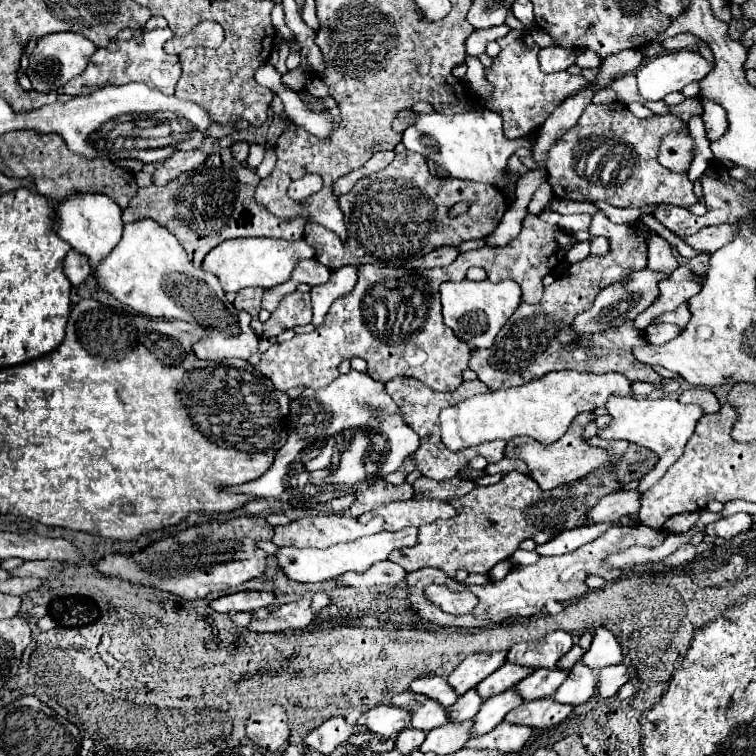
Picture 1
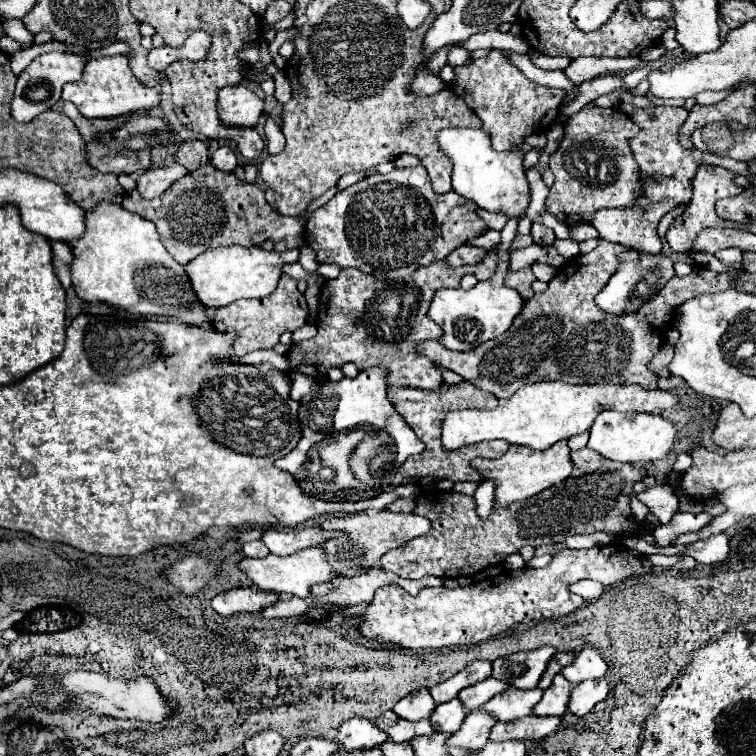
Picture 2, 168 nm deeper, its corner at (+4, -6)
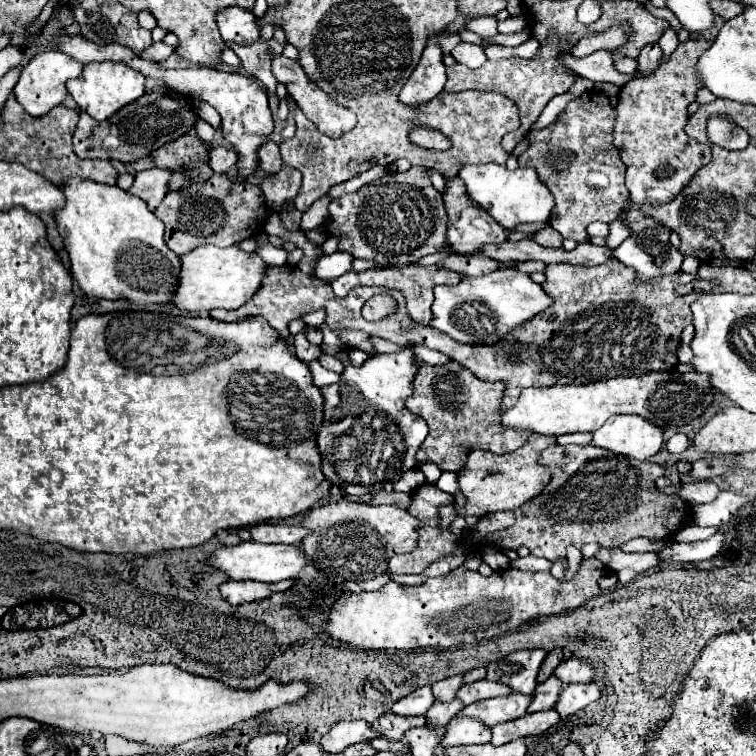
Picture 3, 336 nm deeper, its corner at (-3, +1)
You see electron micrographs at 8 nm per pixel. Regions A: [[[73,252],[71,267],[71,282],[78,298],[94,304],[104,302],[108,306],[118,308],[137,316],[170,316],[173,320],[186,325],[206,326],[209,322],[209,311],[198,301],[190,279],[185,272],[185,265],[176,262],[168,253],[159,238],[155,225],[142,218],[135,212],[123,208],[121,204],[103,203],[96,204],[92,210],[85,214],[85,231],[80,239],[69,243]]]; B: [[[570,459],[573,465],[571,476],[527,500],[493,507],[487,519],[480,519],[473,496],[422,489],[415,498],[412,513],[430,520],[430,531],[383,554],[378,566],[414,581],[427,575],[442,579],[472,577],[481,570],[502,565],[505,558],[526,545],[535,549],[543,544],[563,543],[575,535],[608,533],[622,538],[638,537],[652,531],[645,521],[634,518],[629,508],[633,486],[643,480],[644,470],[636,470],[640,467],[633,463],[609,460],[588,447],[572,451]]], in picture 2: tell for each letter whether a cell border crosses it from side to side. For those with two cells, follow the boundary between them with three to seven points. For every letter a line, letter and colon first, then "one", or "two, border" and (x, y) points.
A: one
B: one

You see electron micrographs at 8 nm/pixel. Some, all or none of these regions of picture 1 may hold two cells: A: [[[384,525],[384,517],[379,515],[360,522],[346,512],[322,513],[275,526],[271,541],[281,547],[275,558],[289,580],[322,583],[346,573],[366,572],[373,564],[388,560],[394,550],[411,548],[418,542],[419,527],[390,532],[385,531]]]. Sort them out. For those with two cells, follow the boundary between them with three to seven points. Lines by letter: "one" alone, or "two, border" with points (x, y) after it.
A: two, border (384, 531), (358, 537), (351, 541), (334, 543), (322, 548), (309, 546), (281, 547)

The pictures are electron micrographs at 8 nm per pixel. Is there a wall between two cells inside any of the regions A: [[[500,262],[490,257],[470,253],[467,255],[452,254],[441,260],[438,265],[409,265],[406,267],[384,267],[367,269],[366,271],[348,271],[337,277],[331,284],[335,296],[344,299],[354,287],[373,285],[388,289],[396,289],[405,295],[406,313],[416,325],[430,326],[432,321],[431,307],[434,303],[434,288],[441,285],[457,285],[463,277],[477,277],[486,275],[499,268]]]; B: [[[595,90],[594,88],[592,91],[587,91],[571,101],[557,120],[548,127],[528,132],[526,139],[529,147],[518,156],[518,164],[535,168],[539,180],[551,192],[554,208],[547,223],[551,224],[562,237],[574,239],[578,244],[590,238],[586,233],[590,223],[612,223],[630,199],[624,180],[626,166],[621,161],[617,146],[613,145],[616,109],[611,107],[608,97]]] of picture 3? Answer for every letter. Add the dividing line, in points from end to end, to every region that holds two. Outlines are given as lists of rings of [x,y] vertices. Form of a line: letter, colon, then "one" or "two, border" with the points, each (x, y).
A: two, border (437, 265), (451, 268), (462, 277)
B: one

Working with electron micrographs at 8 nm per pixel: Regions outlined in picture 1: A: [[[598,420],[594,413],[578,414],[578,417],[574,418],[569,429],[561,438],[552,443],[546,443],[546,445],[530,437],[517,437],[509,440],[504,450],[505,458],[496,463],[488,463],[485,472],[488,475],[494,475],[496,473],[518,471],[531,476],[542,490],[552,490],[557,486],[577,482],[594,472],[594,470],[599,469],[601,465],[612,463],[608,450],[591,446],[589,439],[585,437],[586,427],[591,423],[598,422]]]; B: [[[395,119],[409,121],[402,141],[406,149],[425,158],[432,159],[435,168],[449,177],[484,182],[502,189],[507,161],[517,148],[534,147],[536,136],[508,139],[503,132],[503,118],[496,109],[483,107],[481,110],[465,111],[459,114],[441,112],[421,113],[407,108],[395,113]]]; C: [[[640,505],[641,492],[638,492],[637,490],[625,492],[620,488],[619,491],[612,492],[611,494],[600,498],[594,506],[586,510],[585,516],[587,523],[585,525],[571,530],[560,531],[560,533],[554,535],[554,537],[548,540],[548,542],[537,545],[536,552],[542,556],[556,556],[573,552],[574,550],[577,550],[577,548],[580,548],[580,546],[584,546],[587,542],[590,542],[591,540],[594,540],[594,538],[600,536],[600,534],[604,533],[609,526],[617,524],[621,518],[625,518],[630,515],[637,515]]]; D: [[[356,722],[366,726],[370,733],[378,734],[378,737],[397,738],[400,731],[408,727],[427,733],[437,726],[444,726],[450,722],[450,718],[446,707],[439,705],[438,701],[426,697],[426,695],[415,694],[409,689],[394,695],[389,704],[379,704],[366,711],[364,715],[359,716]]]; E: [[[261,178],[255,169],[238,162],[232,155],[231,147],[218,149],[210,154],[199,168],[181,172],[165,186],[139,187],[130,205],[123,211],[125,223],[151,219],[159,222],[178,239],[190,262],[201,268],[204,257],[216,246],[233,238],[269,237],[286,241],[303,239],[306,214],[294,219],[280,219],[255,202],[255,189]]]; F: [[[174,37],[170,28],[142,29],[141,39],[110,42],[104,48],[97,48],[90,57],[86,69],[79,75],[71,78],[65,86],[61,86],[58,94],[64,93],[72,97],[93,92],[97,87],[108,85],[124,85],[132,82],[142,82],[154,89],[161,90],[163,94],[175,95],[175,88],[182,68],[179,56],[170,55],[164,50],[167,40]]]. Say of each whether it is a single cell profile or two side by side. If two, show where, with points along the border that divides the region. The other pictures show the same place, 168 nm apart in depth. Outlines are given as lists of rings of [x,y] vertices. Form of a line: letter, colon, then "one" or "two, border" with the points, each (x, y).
A: two, border (505, 457), (519, 457), (526, 464), (531, 475)
B: one
C: two, border (586, 524), (600, 522), (611, 522), (613, 524)
D: two, border (389, 703), (399, 705), (410, 712), (410, 726)
E: one
F: one

